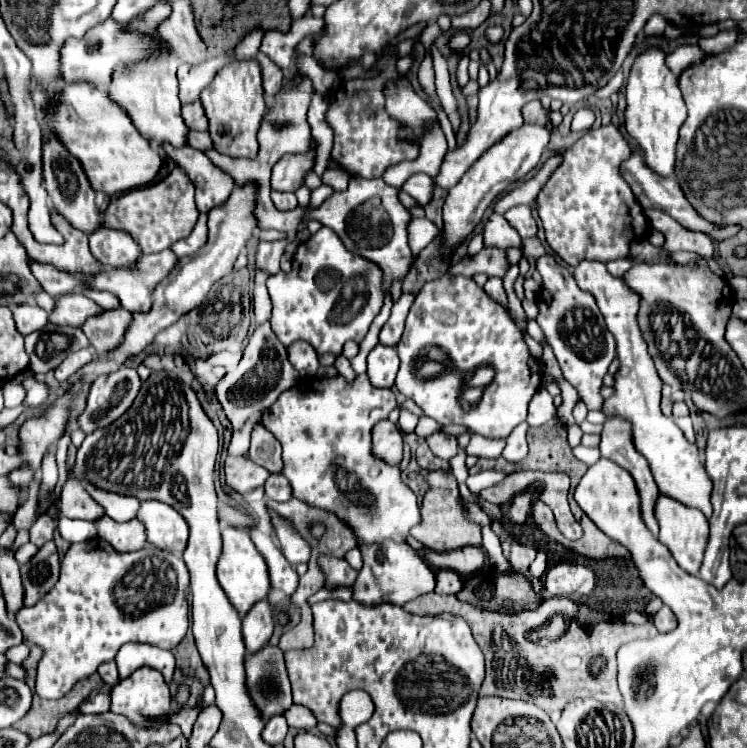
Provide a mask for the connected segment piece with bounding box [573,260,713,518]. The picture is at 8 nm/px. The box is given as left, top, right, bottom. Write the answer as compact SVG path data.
M585 260L579 262L579 266L575 268L575 280L577 284L591 292L597 300L597 306L601 310L601 314L605 316L605 322L611 330L611 334L617 340L617 358L621 360L621 368L615 374L615 394L605 400L605 414L621 414L623 418L627 418L633 424L633 442L635 448L647 458L649 466L651 466L651 474L659 486L659 490L679 502L683 502L685 506L693 506L697 510L701 510L707 518L711 516L711 478L707 476L697 446L687 442L685 434L681 432L679 426L675 426L675 422L667 416L663 416L659 402L661 402L661 390L663 390L663 382L655 370L653 358L649 358L647 346L645 346L645 338L637 326L637 310L639 310L639 294L635 290L629 290L629 286L625 286L623 278L615 278L607 272L605 264L601 262L593 262L593 260Z

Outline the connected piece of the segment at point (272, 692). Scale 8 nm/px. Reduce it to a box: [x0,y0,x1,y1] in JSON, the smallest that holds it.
[245,646,291,720]

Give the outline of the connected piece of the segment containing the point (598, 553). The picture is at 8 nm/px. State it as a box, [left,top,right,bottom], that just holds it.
[563,512,629,560]

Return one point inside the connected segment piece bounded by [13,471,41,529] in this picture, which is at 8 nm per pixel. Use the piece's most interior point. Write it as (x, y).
(25, 517)

